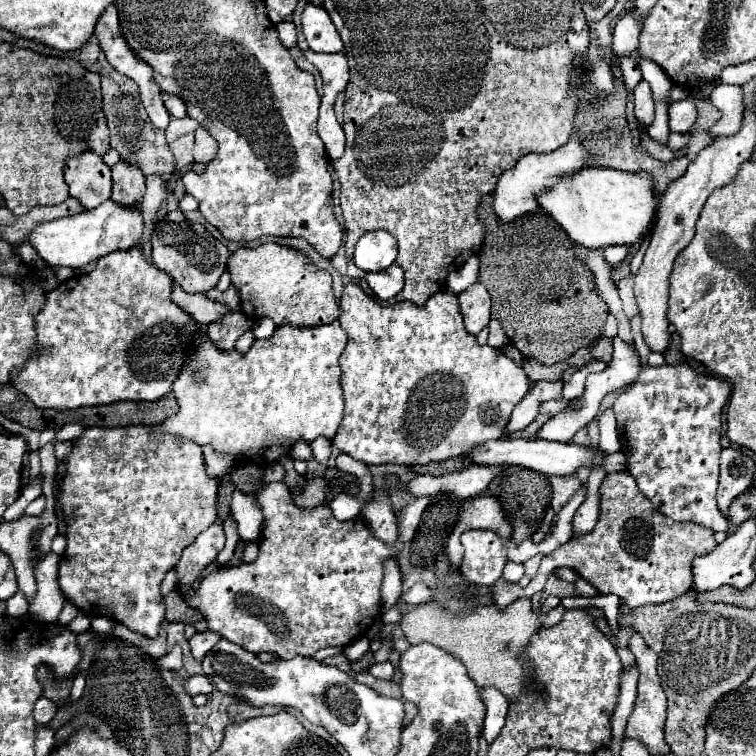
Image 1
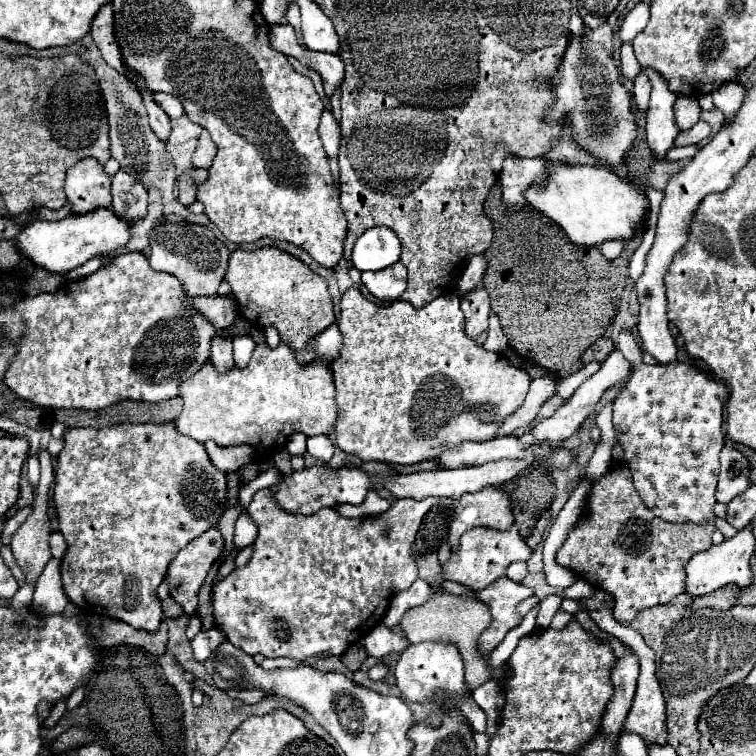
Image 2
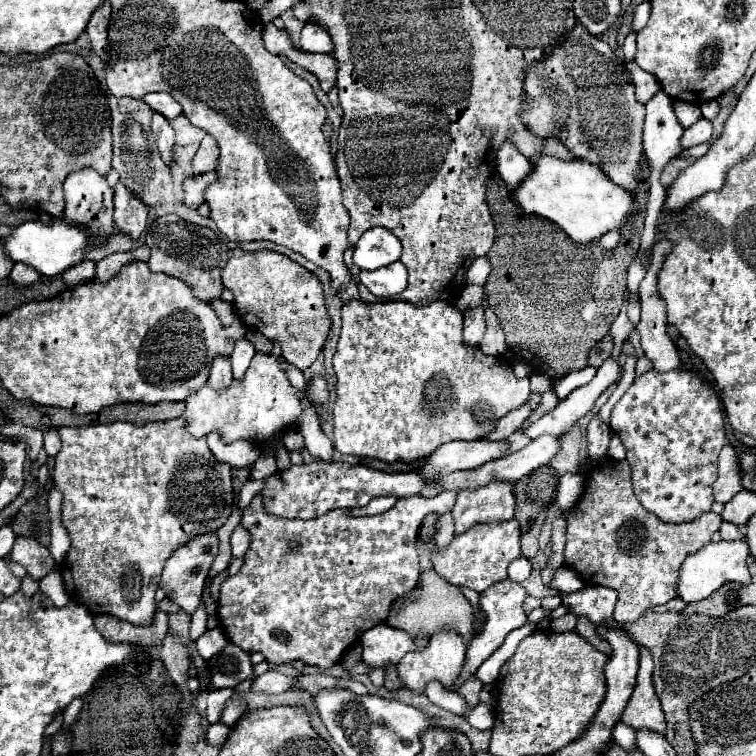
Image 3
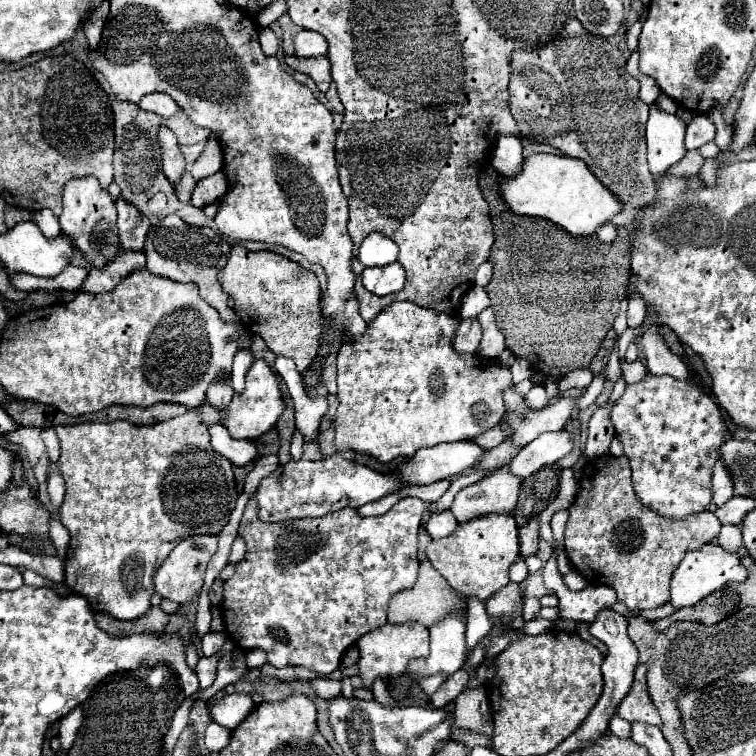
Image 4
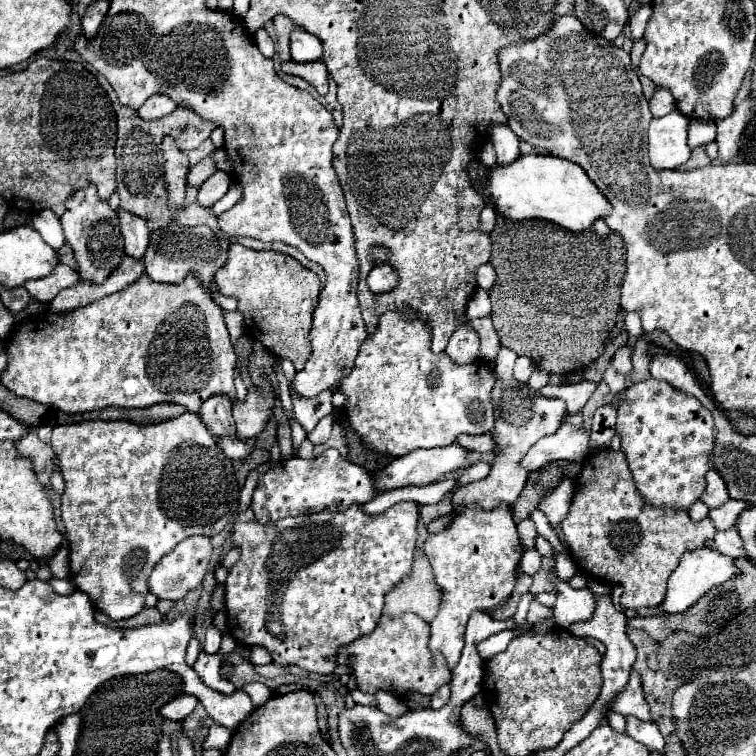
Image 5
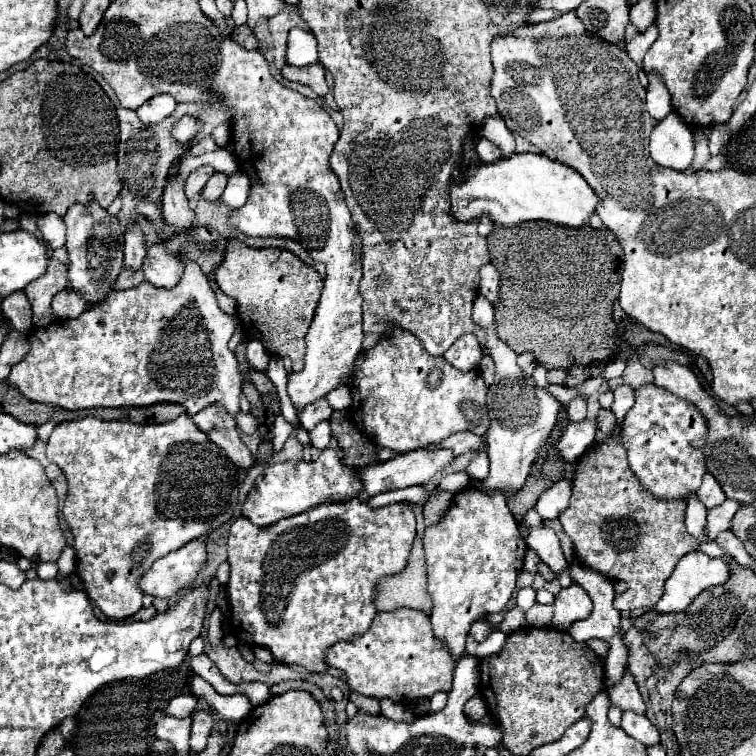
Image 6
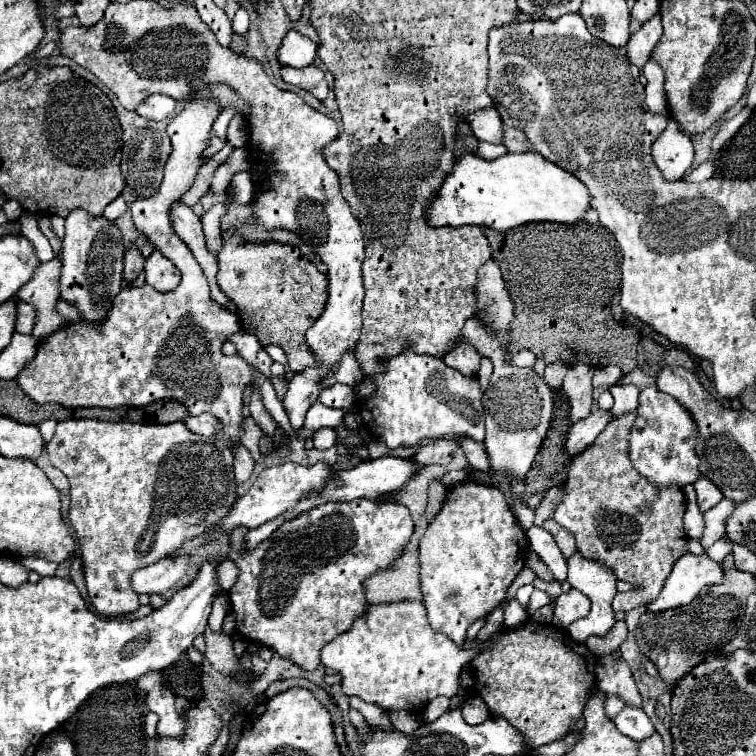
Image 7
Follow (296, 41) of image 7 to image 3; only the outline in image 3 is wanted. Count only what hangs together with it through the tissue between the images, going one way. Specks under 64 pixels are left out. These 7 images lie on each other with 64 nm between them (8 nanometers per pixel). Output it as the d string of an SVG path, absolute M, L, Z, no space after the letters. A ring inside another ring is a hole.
M306 22L300 33L300 48L304 52L326 52L334 50L334 42L328 30L316 22Z

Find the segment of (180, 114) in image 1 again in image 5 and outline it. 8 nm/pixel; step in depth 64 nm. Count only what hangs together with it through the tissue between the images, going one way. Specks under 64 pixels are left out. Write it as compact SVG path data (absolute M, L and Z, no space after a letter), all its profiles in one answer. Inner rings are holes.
M154 94L150 96L140 108L138 114L144 120L154 120L154 118L164 118L176 110L176 102L172 98L166 98L166 94Z

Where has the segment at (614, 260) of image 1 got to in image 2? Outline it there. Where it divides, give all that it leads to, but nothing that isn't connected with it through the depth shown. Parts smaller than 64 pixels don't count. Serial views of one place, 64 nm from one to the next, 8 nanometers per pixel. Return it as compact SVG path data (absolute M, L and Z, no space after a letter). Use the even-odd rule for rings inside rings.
M606 242L606 244L600 246L600 250L602 250L602 254L604 254L608 260L616 260L616 258L622 254L624 244L622 244L622 242Z

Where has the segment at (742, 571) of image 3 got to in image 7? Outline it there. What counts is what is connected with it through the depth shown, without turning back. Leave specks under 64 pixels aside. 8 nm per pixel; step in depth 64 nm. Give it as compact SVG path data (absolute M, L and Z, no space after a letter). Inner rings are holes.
M684 554L672 568L672 574L664 582L662 594L648 606L650 612L662 612L690 604L704 586L720 584L724 570L720 562L708 560L706 554Z

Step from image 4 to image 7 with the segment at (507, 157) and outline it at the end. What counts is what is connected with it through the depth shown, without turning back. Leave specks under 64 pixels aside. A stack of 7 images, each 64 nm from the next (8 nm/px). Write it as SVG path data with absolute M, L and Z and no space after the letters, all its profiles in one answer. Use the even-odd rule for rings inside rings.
M496 108L478 110L476 114L470 114L468 124L472 126L472 132L478 140L492 142L492 144L504 144L504 130L502 130L502 118L496 112Z

